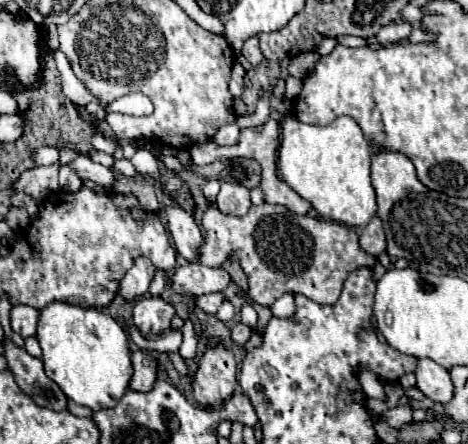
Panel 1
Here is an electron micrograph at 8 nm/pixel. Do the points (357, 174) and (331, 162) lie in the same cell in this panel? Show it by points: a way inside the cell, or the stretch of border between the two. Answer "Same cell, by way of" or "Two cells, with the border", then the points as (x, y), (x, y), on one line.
Same cell, by way of (345, 167)

